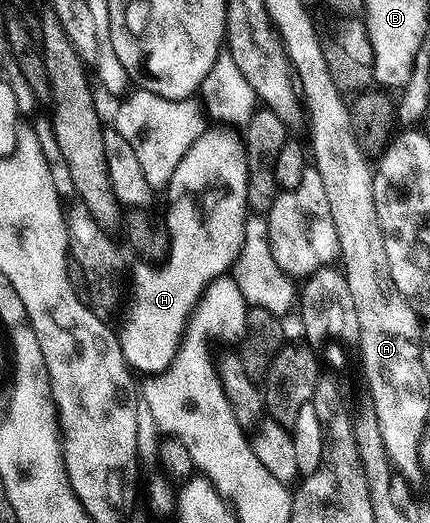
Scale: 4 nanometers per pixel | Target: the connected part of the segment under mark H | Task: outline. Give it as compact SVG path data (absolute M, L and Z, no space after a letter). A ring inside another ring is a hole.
M212 126L204 131L197 141L190 146L190 150L186 151L185 157L178 163L173 177L170 178L166 193L168 193L168 216L166 215L166 223L168 226L168 255L163 262L136 262L130 268L130 288L132 284L132 309L124 316L124 321L118 327L118 335L120 337L120 349L126 358L128 367L133 373L140 374L144 372L145 377L158 376L162 370L166 370L166 366L170 366L170 362L174 362L174 354L180 351L180 344L184 341L184 334L188 330L188 321L192 319L196 305L200 302L200 295L206 290L206 286L210 282L214 282L214 278L225 275L236 263L238 254L242 250L242 238L244 237L244 222L249 215L248 206L248 179L246 178L246 154L244 153L244 142L239 135L236 136L231 127L228 126Z

